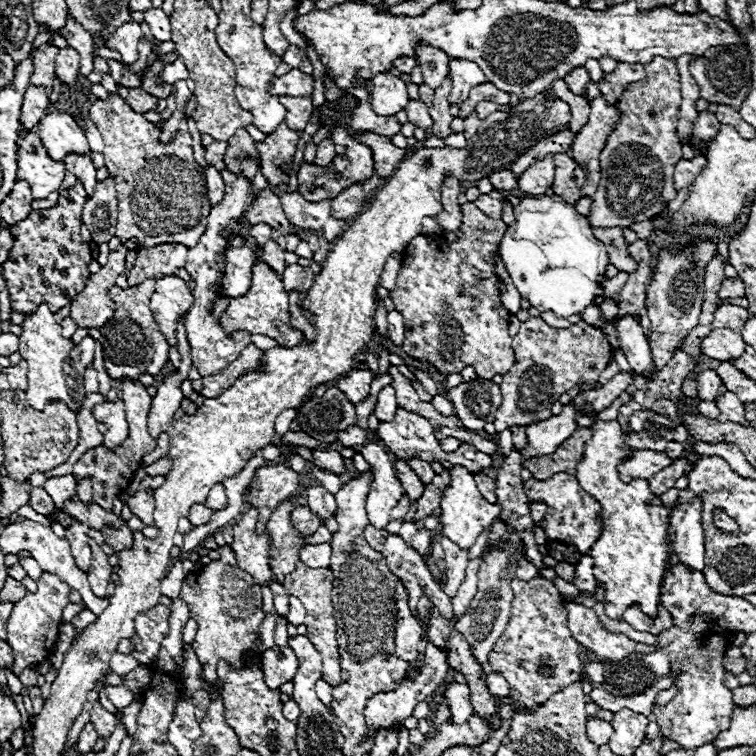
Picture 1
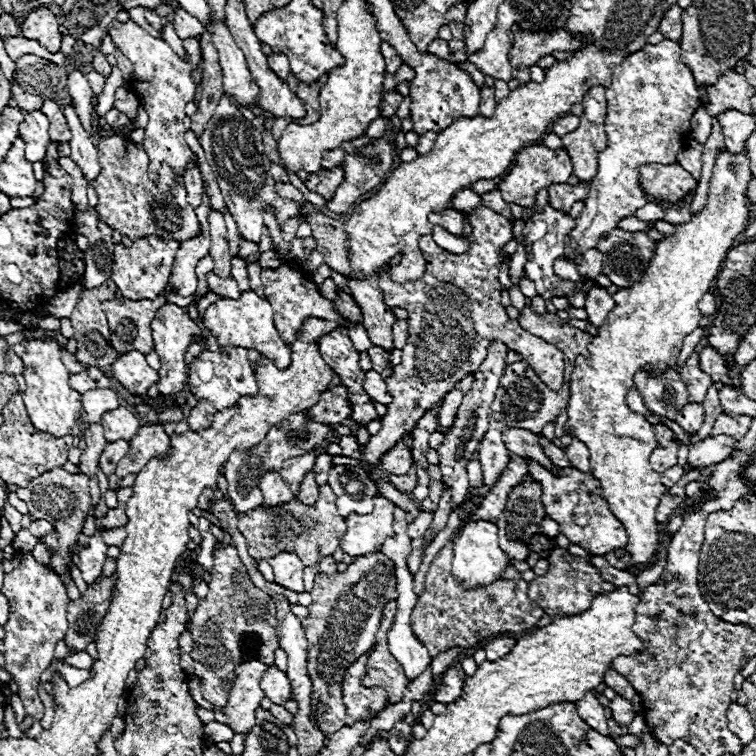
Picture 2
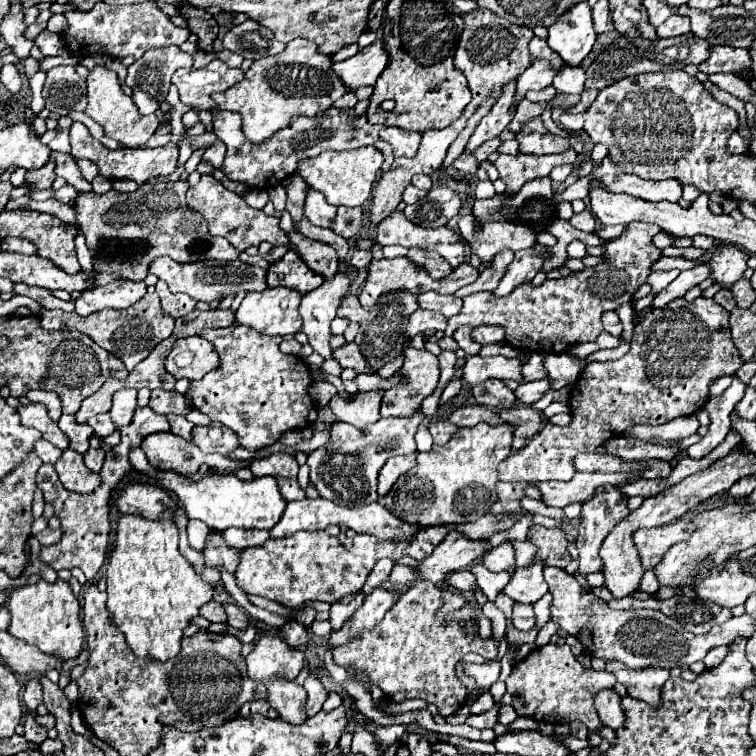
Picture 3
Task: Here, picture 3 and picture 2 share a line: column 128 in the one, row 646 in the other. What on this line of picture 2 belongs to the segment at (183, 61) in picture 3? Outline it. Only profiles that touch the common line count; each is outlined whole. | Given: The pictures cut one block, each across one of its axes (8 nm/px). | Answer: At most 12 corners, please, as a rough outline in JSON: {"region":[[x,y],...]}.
{"region":[[98,576],[68,604],[68,650],[96,642],[118,576]]}

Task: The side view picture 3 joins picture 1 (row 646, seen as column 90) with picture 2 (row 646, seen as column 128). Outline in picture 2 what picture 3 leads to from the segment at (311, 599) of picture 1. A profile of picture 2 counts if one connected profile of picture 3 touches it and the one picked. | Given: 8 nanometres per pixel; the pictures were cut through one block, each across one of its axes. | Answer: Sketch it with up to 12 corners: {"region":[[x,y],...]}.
{"region":[[382,552],[316,574],[302,620],[312,712],[344,728],[342,678],[396,600]]}

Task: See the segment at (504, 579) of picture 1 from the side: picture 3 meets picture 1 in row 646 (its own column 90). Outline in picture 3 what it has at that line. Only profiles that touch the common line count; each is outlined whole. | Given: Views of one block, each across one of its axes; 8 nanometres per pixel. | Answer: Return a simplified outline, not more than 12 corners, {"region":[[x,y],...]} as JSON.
{"region":[[62,452],[54,468],[66,490],[90,494],[100,476],[84,466],[82,454]]}

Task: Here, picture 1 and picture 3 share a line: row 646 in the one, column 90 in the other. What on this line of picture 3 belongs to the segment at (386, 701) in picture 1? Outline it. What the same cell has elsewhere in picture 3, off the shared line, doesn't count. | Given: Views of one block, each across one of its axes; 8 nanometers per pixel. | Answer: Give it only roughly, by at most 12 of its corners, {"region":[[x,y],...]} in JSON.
{"region":[[62,414],[58,426],[70,438],[70,448],[86,454],[94,430]]}

